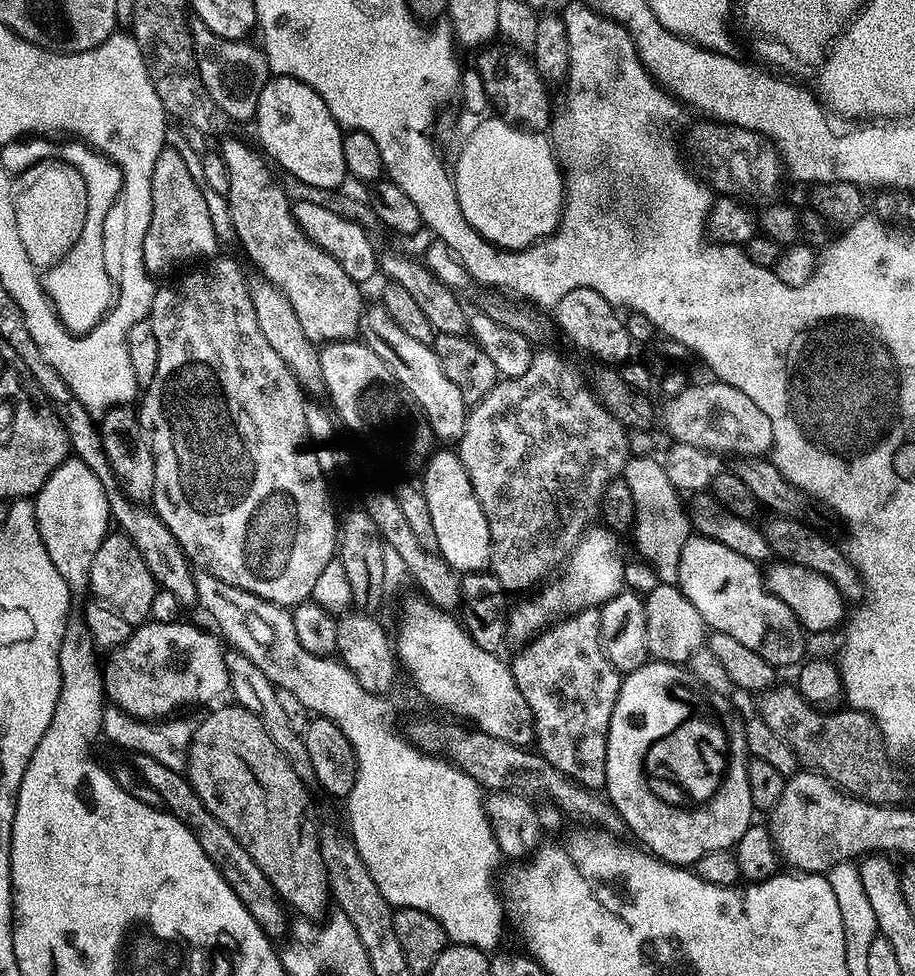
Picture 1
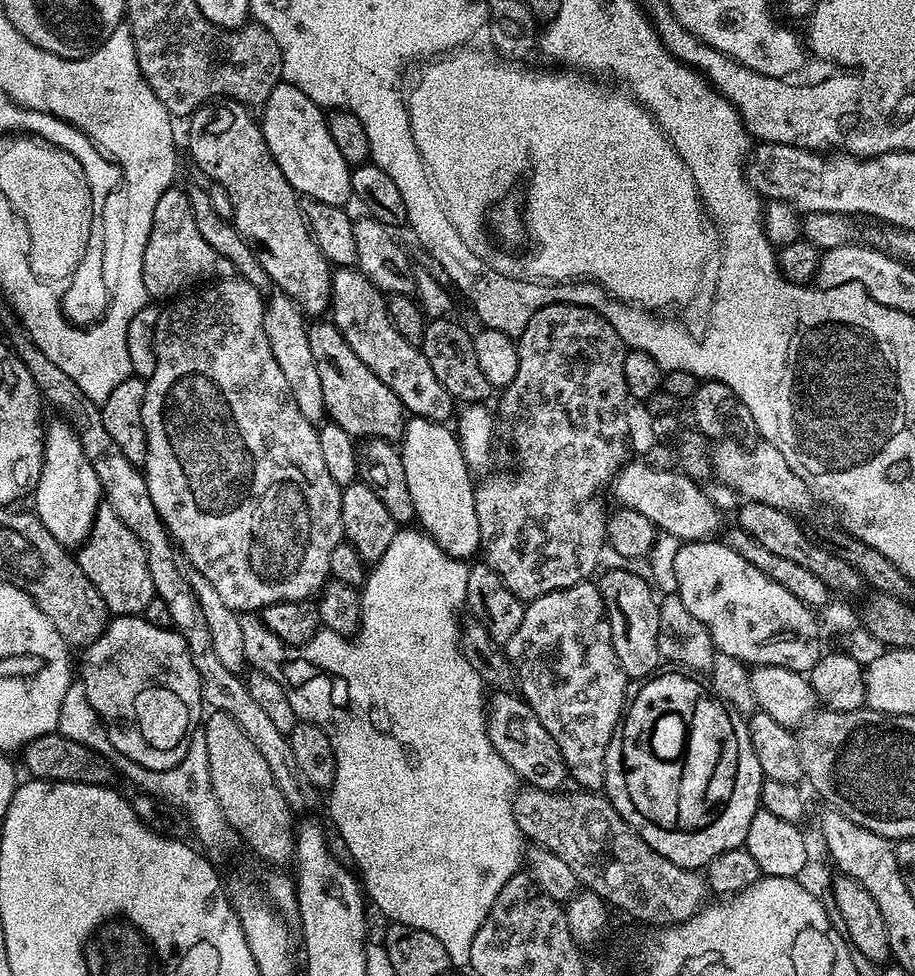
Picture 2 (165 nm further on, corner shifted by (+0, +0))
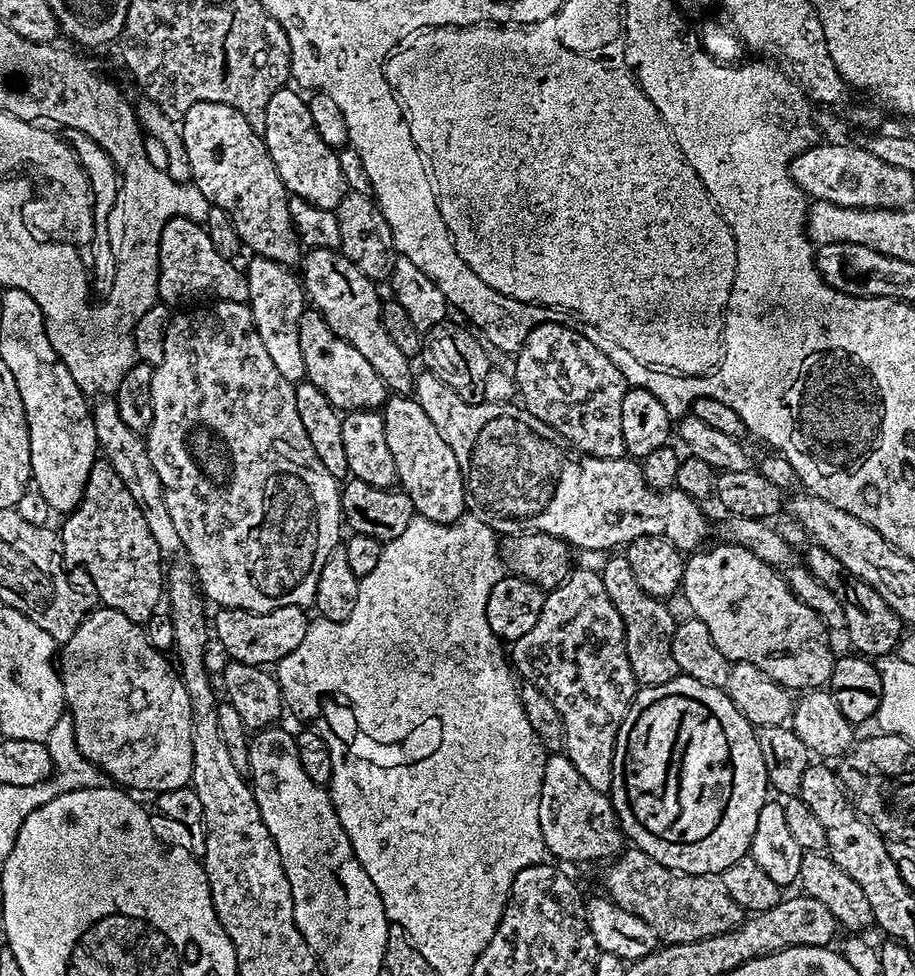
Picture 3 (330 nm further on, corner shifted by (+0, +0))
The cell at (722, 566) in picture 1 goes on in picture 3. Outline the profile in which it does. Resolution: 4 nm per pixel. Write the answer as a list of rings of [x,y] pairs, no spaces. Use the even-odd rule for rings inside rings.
[[[729,542],[720,544],[709,552],[704,551],[697,551],[687,557],[682,590],[686,598],[690,598],[693,617],[706,622],[706,630],[710,630],[714,637],[714,646],[722,650],[729,662],[750,662],[758,666],[758,670],[766,670],[770,678],[789,690],[823,689],[831,681],[835,657],[834,652],[828,649],[829,633],[814,610],[810,610],[792,593],[788,581],[777,569],[759,560],[741,544]]]

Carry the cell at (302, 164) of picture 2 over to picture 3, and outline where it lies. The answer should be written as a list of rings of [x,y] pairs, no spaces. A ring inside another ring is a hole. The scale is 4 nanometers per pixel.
[[[285,86],[274,94],[274,98],[270,98],[270,106],[266,106],[264,144],[291,195],[306,198],[319,208],[335,210],[346,191],[340,158],[337,149],[326,146],[318,130],[314,130],[314,118],[310,118],[308,101],[299,94],[295,87]]]

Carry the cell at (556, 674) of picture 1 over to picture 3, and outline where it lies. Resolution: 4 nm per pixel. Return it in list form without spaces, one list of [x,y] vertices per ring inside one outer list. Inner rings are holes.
[[[573,567],[568,577],[545,595],[538,622],[511,648],[515,671],[519,675],[521,672],[529,685],[551,697],[554,709],[561,715],[563,755],[594,790],[611,793],[618,730],[638,685],[630,670],[630,658],[626,658],[622,618],[614,610],[610,594],[606,594],[600,572]]]

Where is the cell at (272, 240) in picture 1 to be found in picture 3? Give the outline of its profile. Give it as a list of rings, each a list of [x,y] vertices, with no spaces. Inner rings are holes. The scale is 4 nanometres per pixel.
[[[198,102],[190,106],[184,118],[188,122],[188,142],[186,151],[190,156],[191,183],[207,198],[209,205],[236,212],[234,226],[240,235],[241,245],[249,253],[264,256],[285,266],[299,265],[302,260],[302,245],[292,225],[288,209],[288,187],[282,182],[274,162],[270,158],[263,136],[251,129],[244,115],[225,104],[218,102]]]

